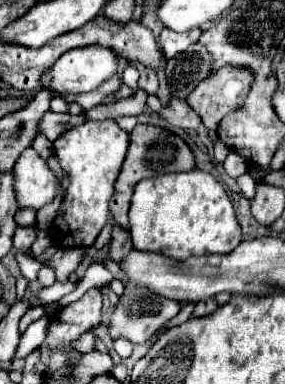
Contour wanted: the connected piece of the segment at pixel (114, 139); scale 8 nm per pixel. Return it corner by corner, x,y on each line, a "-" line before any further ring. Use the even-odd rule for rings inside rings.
89,120
81,126
67,130
53,144
53,156
59,160
63,172
69,176
67,196
59,208
59,222
65,222
67,234
55,232
59,240
69,240
71,246
89,248
95,244
103,226
109,222
109,198
113,196
113,184
119,176
121,164
129,148
129,134
121,130
113,120

